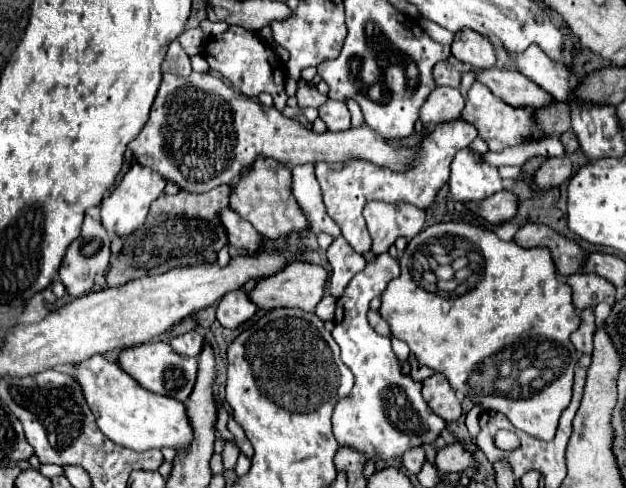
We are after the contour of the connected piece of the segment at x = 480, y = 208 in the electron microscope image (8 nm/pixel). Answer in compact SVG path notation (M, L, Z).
M501 190L491 198L483 198L481 202L469 202L467 208L491 224L501 224L517 214L517 198L509 190Z

